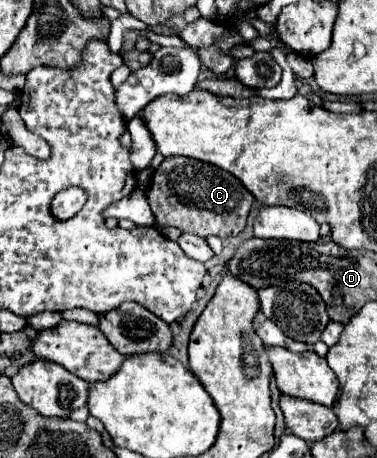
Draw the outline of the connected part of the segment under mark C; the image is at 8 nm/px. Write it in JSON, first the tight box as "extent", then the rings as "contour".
{"extent":[148,156,254,238],"contour":[[[182,156],[164,158],[164,162],[152,174],[148,198],[158,230],[178,228],[202,238],[210,234],[220,238],[238,236],[246,228],[248,214],[254,202],[254,196],[230,172]]]}

